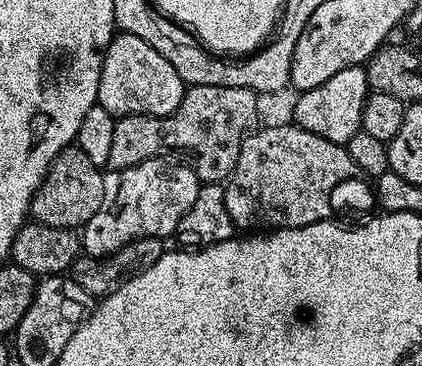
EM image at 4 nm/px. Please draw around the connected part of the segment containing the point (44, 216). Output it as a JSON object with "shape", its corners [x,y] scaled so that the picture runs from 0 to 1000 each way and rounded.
{"shape":[[[182,402],[145,407],[81,527],[69,590],[114,620],[192,628],[209,609],[209,598],[218,598],[218,587],[227,587],[227,577],[237,577],[256,546],[256,516],[251,527],[251,495],[242,486],[242,470]]]}

